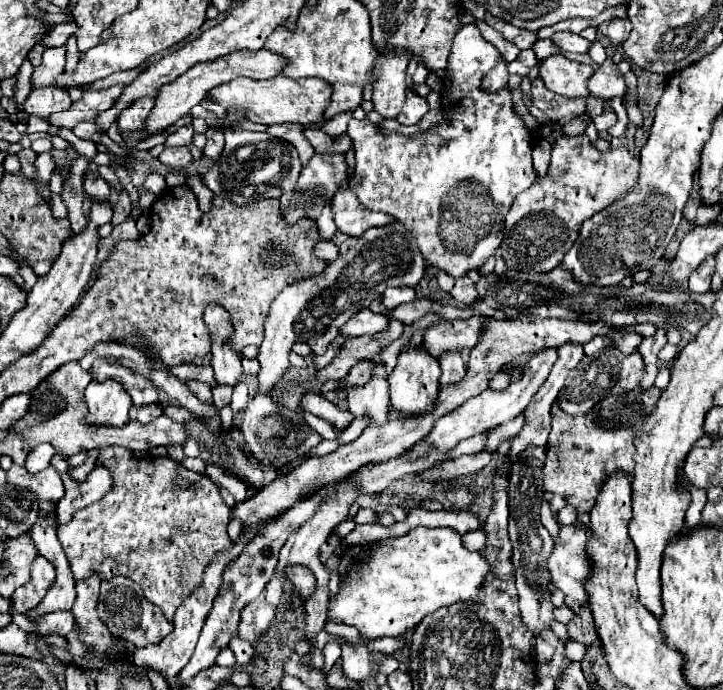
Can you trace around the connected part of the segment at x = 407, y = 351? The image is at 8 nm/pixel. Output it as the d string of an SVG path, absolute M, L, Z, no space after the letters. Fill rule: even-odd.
M409 345L403 347L399 357L397 357L397 365L389 375L389 387L391 387L391 407L395 407L397 411L401 411L403 417L411 417L411 415L421 415L427 413L429 409L433 409L437 393L439 393L439 363L427 353L425 347L421 345Z

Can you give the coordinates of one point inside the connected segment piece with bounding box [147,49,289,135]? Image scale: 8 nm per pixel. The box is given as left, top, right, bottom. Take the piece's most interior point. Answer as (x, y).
(174, 100)

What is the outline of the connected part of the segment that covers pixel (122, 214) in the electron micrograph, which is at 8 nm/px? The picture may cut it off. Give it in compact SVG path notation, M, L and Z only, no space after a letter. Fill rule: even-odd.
M121 191L119 193L119 199L117 199L117 203L115 203L115 207L113 207L113 225L119 225L119 223L123 223L127 217L129 217L129 213L131 213L131 201L129 201L129 193L127 191Z

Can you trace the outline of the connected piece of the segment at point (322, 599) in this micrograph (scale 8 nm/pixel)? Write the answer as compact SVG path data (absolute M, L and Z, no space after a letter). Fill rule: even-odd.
M317 585L313 591L313 597L305 601L307 609L307 641L311 641L313 635L317 635L325 625L325 605L329 601L329 589Z

